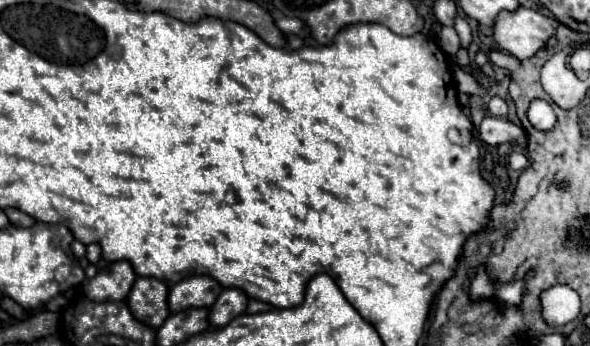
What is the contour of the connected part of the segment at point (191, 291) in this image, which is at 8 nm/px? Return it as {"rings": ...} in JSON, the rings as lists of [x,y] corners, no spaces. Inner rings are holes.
{"rings":[[[195,275],[187,277],[179,283],[175,283],[169,289],[167,303],[171,305],[171,313],[179,313],[179,309],[207,309],[215,303],[215,299],[221,293],[221,285],[217,281],[211,281],[207,275]]]}

